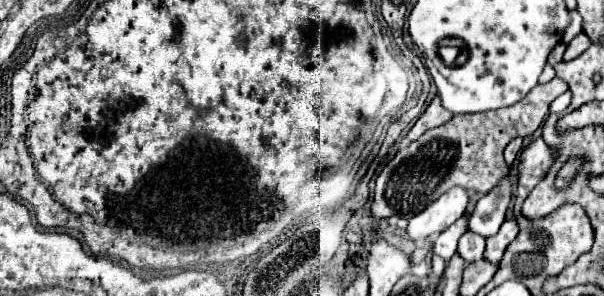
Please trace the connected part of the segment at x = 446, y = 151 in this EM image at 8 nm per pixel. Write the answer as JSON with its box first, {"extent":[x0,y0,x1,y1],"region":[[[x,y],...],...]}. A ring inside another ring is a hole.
{"extent":[372,77,568,217],"region":[[[554,77],[546,85],[536,85],[516,105],[486,113],[454,115],[452,121],[426,131],[418,141],[398,151],[378,175],[372,201],[374,217],[418,215],[428,203],[436,201],[446,189],[454,185],[482,193],[492,191],[492,187],[496,187],[496,183],[500,183],[500,179],[510,171],[502,155],[508,141],[533,134],[544,121],[550,103],[566,89],[568,85]]]}

